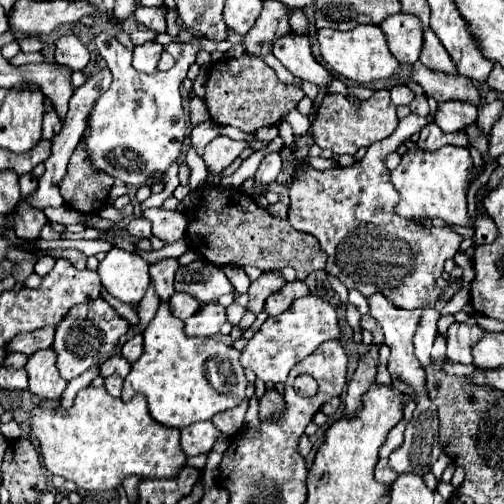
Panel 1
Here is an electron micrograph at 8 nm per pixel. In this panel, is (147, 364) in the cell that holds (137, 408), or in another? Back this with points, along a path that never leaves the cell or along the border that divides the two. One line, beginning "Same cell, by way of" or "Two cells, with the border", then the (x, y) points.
Two cells, with the border (121, 398), (128, 402), (137, 394), (144, 394), (148, 402), (151, 418), (154, 418), (164, 427), (175, 427), (181, 430)

